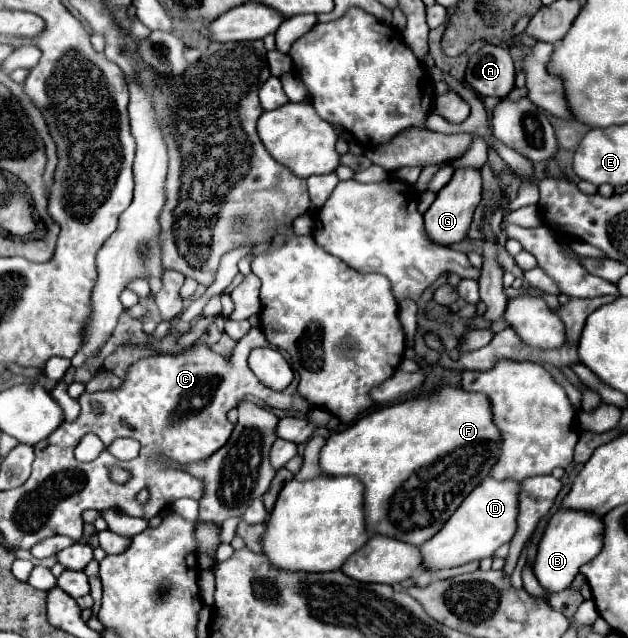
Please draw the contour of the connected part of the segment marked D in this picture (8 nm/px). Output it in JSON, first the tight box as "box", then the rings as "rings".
{"box":[423,478,519,572],"rings":[[[487,478],[481,482],[459,506],[459,510],[449,518],[449,522],[423,546],[423,566],[437,572],[441,568],[453,568],[467,564],[471,560],[483,560],[493,556],[501,544],[511,542],[517,532],[519,514],[519,482],[515,480],[495,480]]]}

